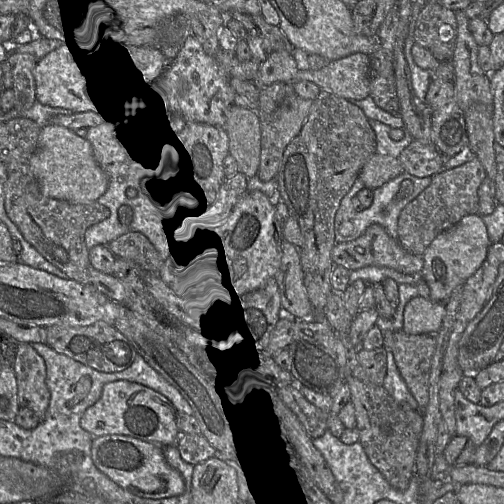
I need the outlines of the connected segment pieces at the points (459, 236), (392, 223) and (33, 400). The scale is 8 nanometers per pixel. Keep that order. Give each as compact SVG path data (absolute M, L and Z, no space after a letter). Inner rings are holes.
M479 214L463 217L452 228L438 235L431 242L423 255L424 265L420 273L431 290L431 299L435 302L446 303L453 290L458 286L464 285L466 280L482 266L486 259L487 250L490 244L487 228Z
M404 172L392 179L391 181L384 184L382 187L374 189L372 191L373 201L371 206L368 209L365 209L362 212L357 213L351 210L351 201L359 191L365 188L363 182L358 177L355 180L351 189L349 190L349 192L342 198L340 202L339 208L335 215L334 225L336 224L337 219L341 219L342 223L350 222L354 228L353 232L356 232L356 238L359 238L361 235L364 234L364 232L369 226L373 224L379 224L385 229L385 231L389 234L390 237L397 240L398 218L401 211L408 203L410 203L414 198L416 198L423 190L425 190L429 186L429 184L431 183L431 179L431 177L417 178ZM405 180L412 182L413 191L410 196L403 198L402 200L397 200L397 193L399 192L402 182Z
M20 343L13 369L20 407L26 407L43 418L50 403L43 357L31 343Z

